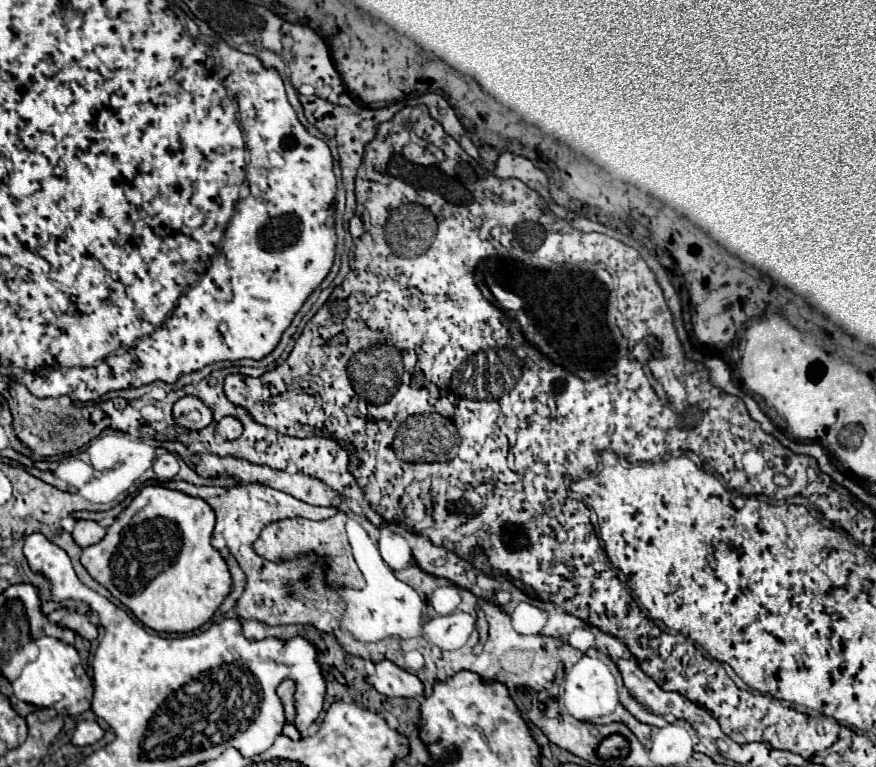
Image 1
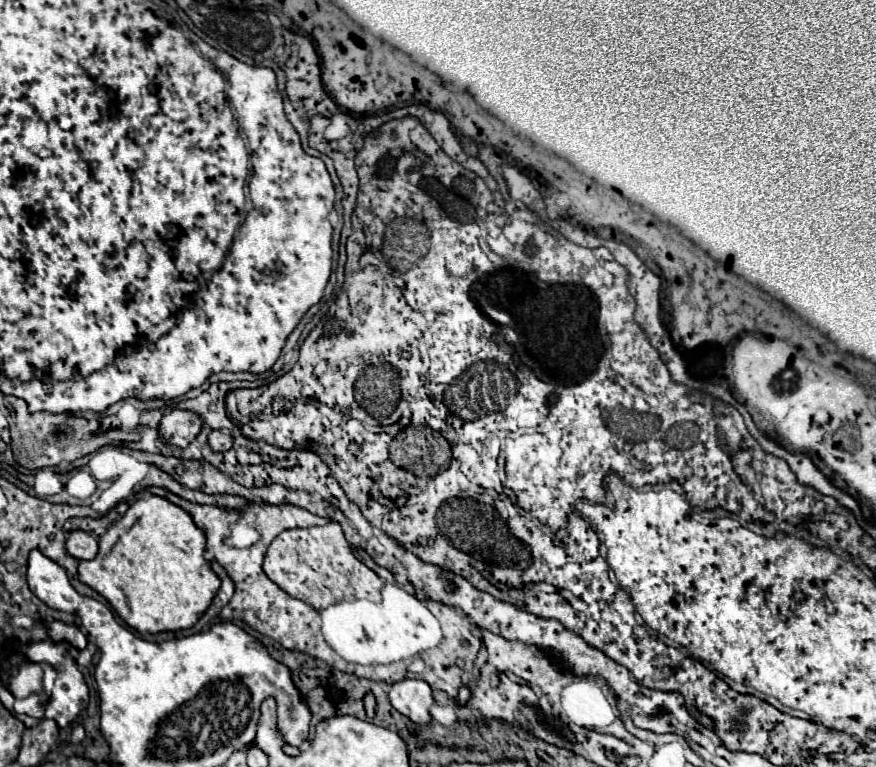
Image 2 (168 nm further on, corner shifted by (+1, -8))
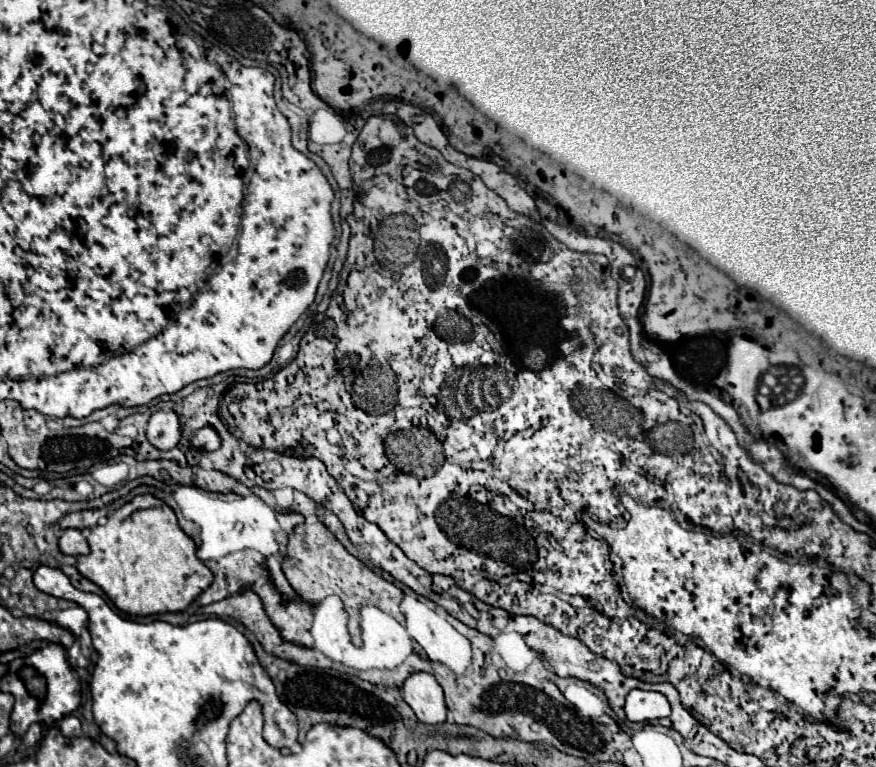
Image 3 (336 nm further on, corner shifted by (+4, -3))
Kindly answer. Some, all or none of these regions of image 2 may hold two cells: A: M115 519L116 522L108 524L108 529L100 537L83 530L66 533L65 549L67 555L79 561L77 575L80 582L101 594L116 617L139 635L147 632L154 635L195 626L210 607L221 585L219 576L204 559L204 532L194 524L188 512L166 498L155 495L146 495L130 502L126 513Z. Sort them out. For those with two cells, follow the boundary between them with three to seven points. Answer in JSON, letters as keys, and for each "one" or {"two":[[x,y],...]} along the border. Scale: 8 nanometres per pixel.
{"A":{"two":[[97,537],[97,554],[91,559],[81,559],[79,561]]}}

